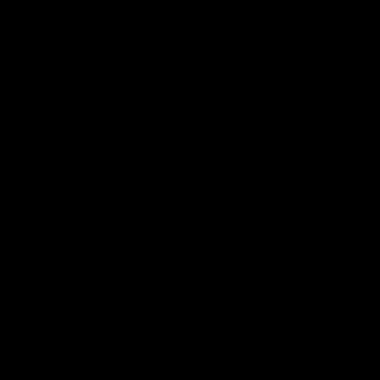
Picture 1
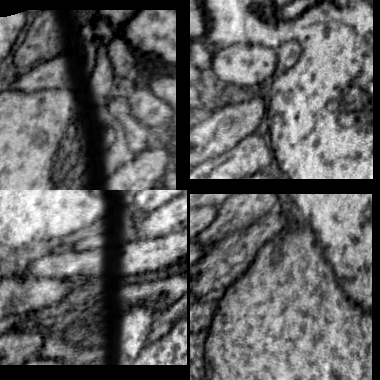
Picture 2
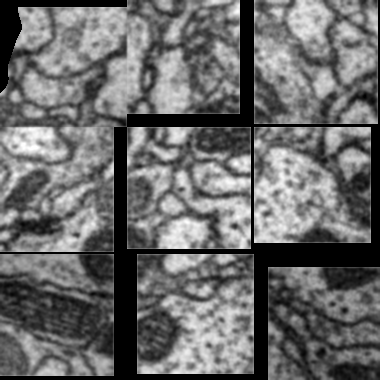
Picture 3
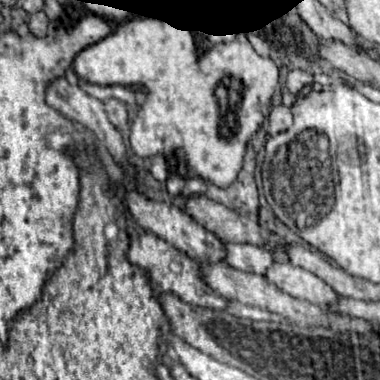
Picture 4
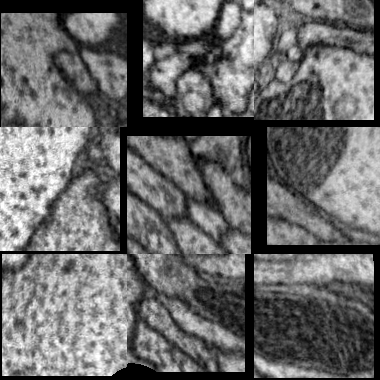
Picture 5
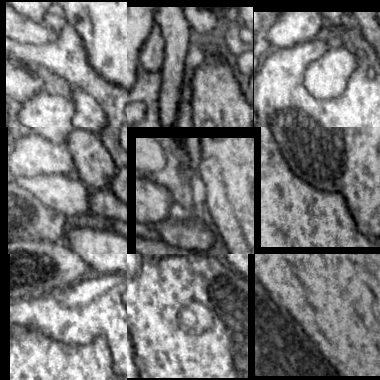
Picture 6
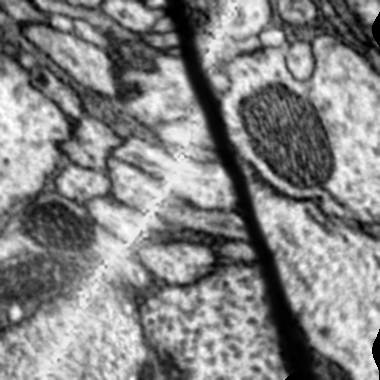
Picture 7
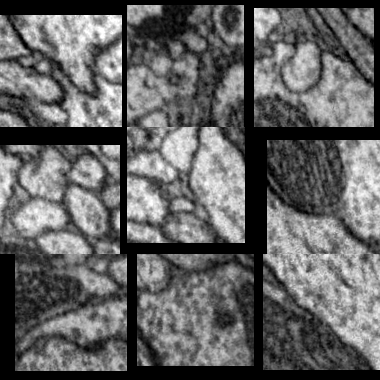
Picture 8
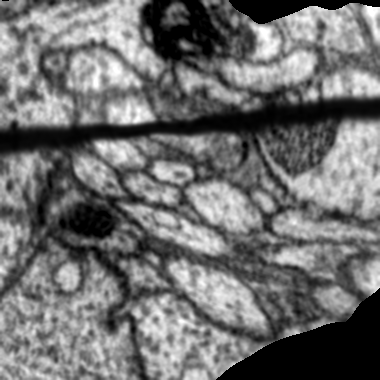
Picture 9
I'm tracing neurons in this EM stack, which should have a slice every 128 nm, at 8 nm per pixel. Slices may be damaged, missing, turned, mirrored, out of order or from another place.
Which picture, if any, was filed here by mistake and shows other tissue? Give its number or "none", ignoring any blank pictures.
3

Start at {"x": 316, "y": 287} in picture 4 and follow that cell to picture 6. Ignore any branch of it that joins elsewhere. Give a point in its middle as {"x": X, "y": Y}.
{"x": 144, "y": 200}

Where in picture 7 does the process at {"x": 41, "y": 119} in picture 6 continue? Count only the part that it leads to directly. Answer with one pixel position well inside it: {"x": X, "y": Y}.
{"x": 93, "y": 140}

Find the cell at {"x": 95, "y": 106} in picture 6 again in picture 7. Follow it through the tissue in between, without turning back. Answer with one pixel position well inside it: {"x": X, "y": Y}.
{"x": 147, "y": 156}

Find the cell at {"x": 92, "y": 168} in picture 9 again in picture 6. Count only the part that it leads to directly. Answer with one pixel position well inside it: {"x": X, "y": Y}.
{"x": 35, "y": 156}

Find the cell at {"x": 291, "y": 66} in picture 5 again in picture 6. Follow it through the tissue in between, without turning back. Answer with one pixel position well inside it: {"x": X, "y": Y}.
{"x": 326, "y": 78}

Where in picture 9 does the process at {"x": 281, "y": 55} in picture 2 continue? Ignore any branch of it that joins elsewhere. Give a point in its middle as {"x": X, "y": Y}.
{"x": 56, "y": 65}

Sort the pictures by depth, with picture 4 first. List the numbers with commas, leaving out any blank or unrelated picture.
4, 5, 2, 9, 7, 8, 6

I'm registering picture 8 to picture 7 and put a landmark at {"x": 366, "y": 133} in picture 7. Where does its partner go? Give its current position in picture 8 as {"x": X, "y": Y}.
{"x": 377, "y": 144}

